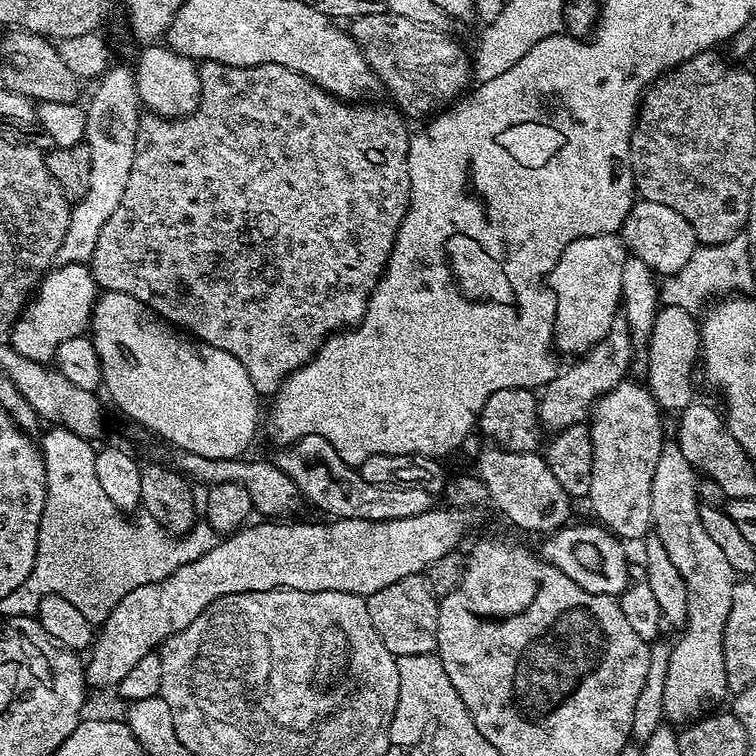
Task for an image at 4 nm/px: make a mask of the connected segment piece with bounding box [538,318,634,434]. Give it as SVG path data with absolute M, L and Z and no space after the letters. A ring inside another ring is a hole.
M618 318L610 326L606 338L602 338L590 351L583 353L566 372L561 371L549 384L544 385L538 400L539 423L543 427L545 424L552 434L575 424L585 423L591 417L597 402L625 379L632 348L634 341L628 331L628 324L624 318Z

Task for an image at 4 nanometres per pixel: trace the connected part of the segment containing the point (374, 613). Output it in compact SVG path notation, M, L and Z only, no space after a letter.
M423 575L399 579L368 596L366 602L370 620L392 656L431 655L435 651L439 601Z

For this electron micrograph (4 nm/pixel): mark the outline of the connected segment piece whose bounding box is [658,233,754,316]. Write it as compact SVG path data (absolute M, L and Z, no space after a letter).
M740 233L723 244L699 245L681 270L659 283L659 303L662 306L684 308L692 315L699 315L705 309L706 300L711 294L749 291L748 288L754 282L751 259L753 257L745 233Z

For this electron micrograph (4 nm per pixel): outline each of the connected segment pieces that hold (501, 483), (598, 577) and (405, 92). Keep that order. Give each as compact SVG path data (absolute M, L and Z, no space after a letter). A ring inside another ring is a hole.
M488 446L488 449L480 456L480 469L478 469L480 479L488 487L488 500L496 503L497 510L502 512L514 525L530 532L540 532L551 524L552 518L546 514L550 506L564 506L570 502L568 493L552 474L547 459L537 454L536 452L510 452L499 446Z
M596 522L591 523L576 524L573 528L564 528L554 533L545 542L542 555L549 564L562 570L566 578L578 582L582 590L590 590L590 594L619 597L628 588L629 582L630 559L624 553L625 545L620 537L612 535L607 528Z
M387 10L357 16L351 24L352 39L362 50L377 81L401 104L405 117L431 118L443 112L469 87L468 76L473 75L469 53L464 53L458 41L433 26L416 24Z

